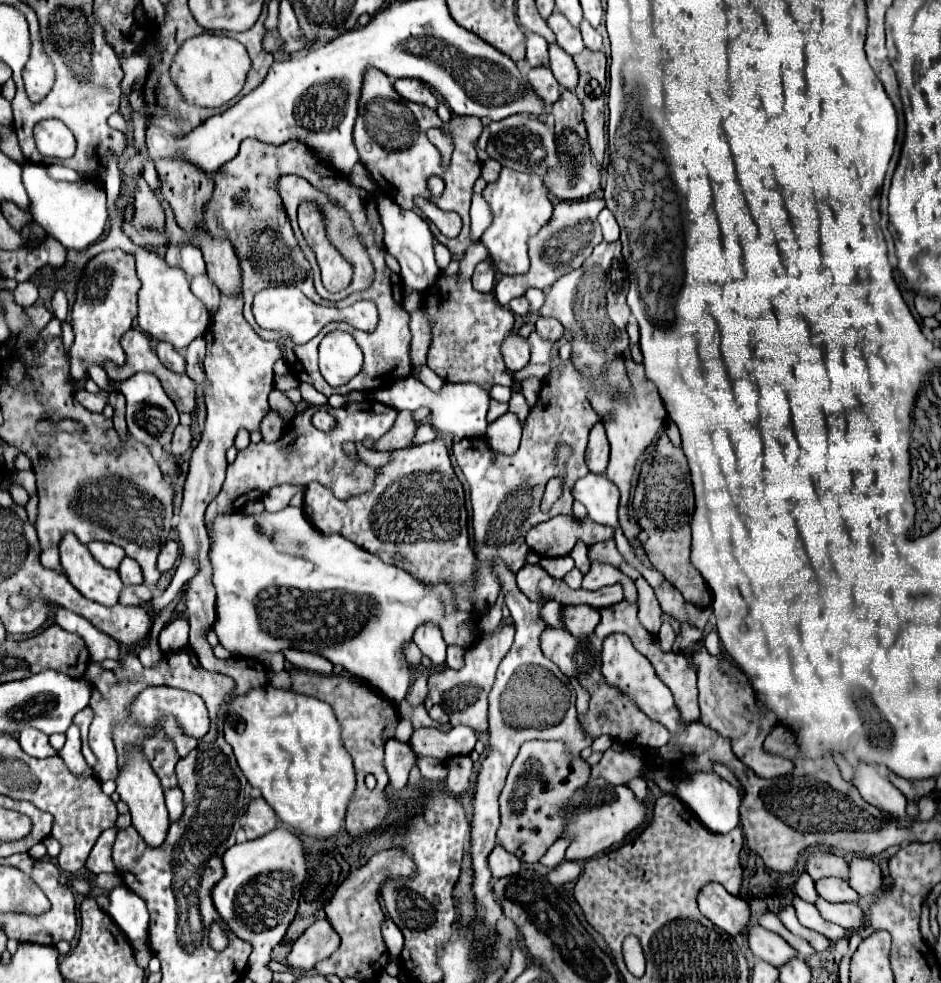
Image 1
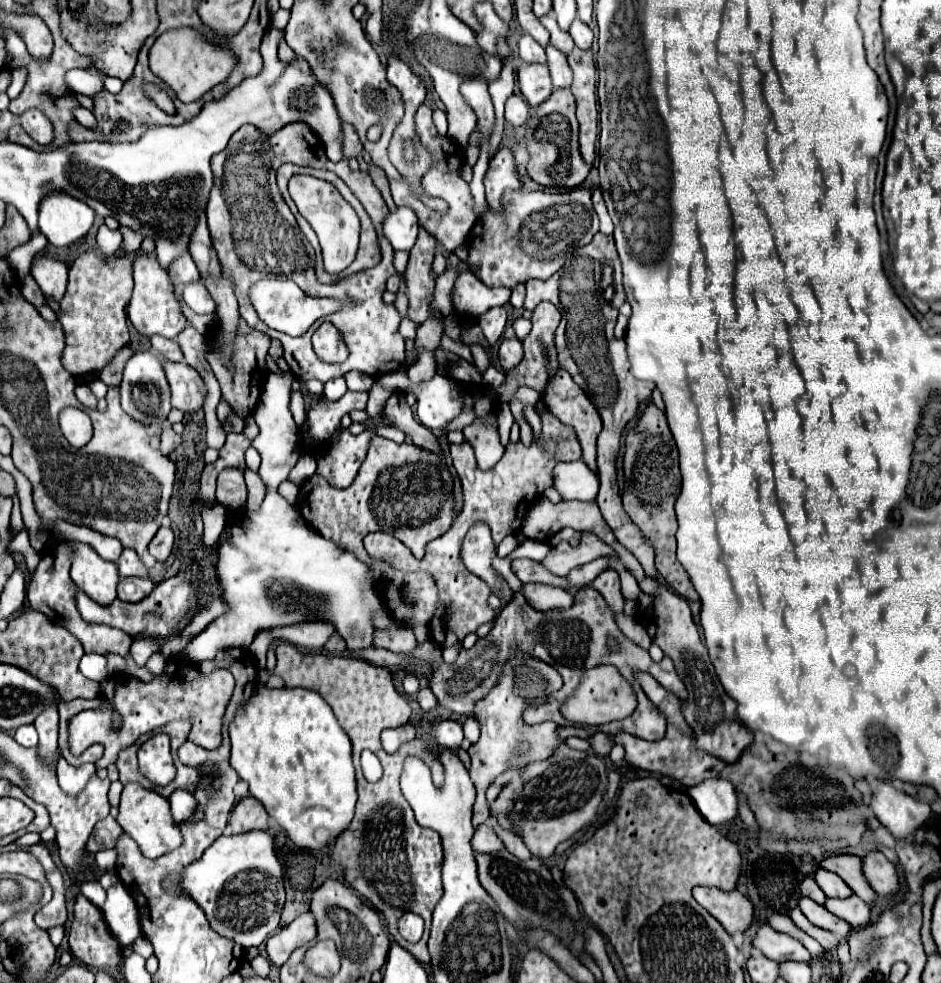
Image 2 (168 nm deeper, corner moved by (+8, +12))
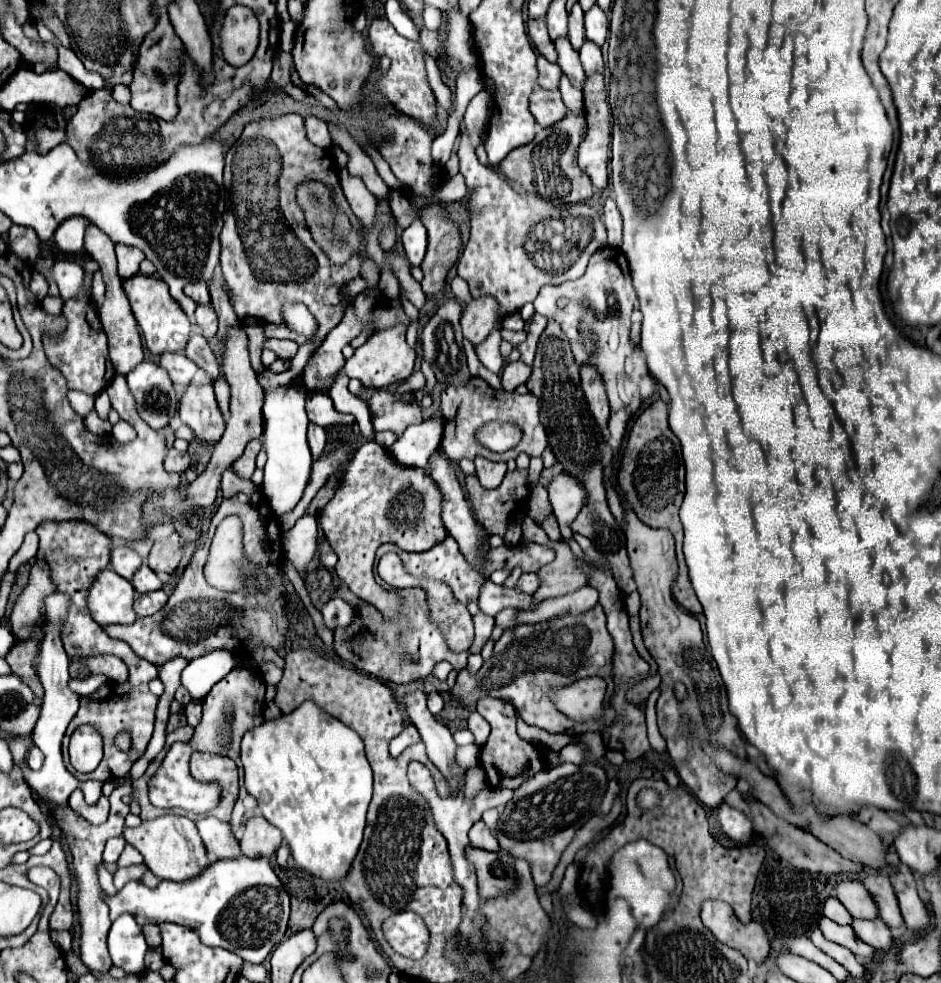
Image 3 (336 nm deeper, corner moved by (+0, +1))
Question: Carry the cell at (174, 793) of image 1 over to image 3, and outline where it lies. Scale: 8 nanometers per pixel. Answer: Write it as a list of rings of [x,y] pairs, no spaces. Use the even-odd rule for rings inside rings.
[[[202,817],[202,819],[196,819],[194,823],[196,823],[196,829],[210,855],[214,855],[216,859],[240,855],[240,847],[236,843],[234,835],[230,833],[228,823],[222,823],[216,817]]]

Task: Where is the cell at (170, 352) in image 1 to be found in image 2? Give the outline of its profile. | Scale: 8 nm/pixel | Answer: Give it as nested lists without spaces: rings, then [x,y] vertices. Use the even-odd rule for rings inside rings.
[[[152,336],[150,342],[152,342],[152,350],[158,352],[160,356],[164,356],[166,360],[182,362],[184,356],[182,356],[182,350],[180,350],[176,340],[168,340],[168,338],[162,338],[162,336]]]

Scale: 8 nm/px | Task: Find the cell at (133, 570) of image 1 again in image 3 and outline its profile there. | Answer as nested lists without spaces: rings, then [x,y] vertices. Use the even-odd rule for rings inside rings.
[[[142,565],[134,577],[132,577],[132,585],[138,593],[148,593],[148,591],[156,591],[162,587],[162,581],[158,579],[158,575],[148,567],[148,565]]]

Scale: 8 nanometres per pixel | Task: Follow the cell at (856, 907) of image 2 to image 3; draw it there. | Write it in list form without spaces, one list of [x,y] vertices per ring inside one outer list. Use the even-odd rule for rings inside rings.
[[[852,919],[850,925],[854,933],[876,951],[888,951],[894,945],[890,929],[882,923],[882,919]]]

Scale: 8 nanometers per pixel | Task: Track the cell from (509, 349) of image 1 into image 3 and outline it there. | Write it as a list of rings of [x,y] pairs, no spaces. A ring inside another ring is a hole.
[[[512,361],[512,363],[506,363],[502,373],[500,373],[500,379],[502,379],[502,387],[504,391],[514,391],[518,385],[526,383],[528,377],[530,377],[532,369],[524,363],[524,361]]]

